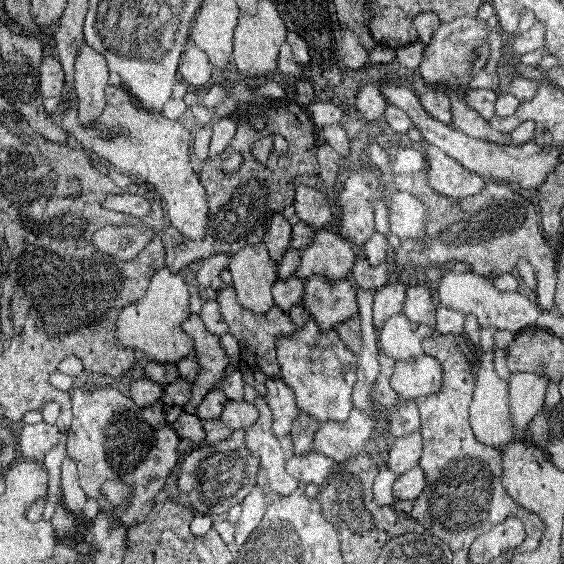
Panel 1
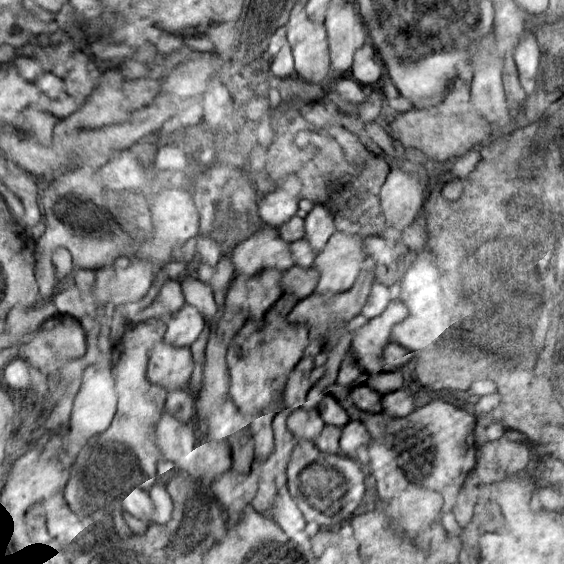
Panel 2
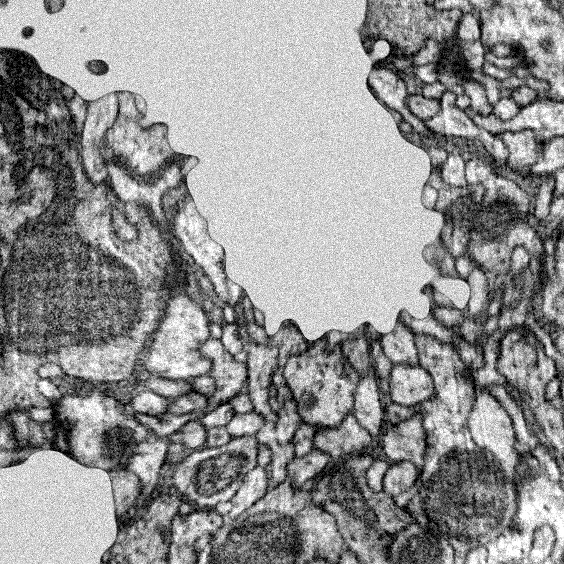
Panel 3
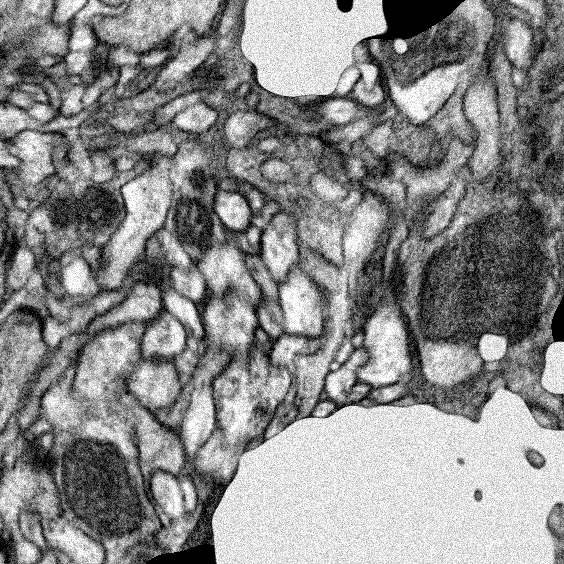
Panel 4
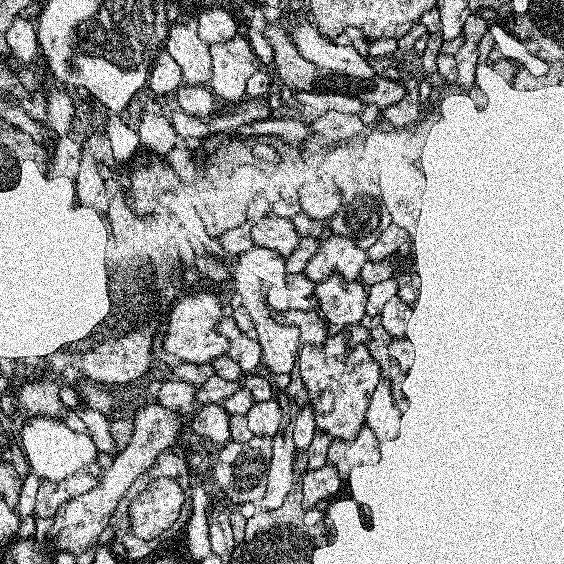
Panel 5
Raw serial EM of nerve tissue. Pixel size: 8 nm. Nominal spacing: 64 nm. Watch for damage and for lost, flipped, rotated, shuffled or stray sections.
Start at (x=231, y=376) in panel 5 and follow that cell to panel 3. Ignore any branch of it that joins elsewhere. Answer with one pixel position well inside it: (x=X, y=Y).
(x=204, y=385)

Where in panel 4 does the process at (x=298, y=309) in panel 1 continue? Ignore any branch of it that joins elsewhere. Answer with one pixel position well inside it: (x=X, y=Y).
(x=262, y=341)

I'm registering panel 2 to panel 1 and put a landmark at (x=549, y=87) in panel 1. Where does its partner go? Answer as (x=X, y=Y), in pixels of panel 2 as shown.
(x=8, y=66)

